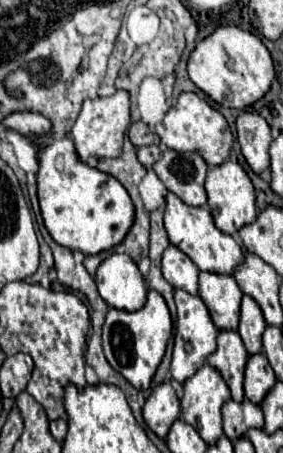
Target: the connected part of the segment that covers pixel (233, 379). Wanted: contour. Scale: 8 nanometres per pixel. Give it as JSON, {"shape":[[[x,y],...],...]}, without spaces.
{"shape":[[[219,331],[217,349],[209,355],[207,363],[221,373],[235,401],[241,401],[243,397],[243,371],[247,365],[247,357],[249,355],[237,331]]]}

